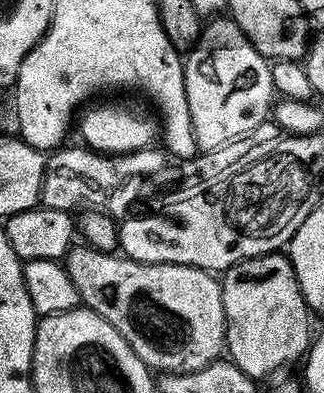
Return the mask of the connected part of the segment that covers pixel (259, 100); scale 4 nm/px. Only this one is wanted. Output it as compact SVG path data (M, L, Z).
M214 16L214 18L205 23L202 28L202 34L198 38L198 43L193 50L189 51L184 58L184 84L186 85L186 99L188 100L188 112L190 113L190 123L194 129L194 145L199 151L214 150L222 143L236 141L238 138L243 138L246 135L253 135L258 125L265 120L266 117L271 117L272 107L276 102L276 91L272 84L272 72L270 71L270 62L263 54L258 54L256 48L244 36L244 32L240 32L240 28L235 24L234 19L229 16Z

